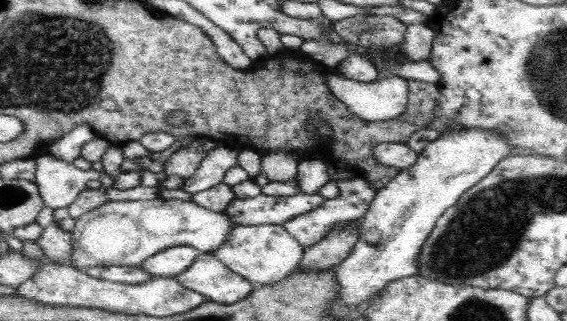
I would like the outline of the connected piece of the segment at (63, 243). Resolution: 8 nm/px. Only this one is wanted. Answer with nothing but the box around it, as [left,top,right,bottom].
[38,222,73,265]

